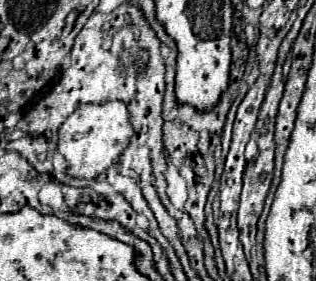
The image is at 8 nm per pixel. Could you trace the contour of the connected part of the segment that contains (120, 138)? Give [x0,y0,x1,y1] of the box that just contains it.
[57,102,133,178]

